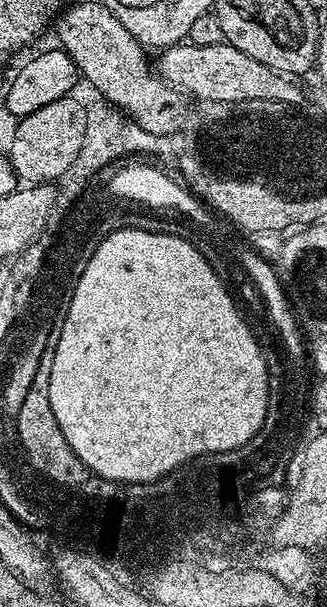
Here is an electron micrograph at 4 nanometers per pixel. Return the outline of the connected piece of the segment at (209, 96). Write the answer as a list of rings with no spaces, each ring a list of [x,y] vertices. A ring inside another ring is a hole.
[[[178,44],[176,46],[166,46],[160,51],[161,54],[161,66],[159,65],[159,73],[170,86],[177,88],[180,87],[182,91],[190,98],[197,98],[199,102],[242,102],[243,100],[251,100],[252,102],[286,102],[289,106],[301,106],[303,100],[301,100],[301,92],[303,96],[303,90],[296,86],[292,77],[286,76],[278,72],[267,68],[267,64],[259,64],[259,60],[251,60],[251,56],[247,56],[247,52],[239,52],[239,48],[228,44],[222,44],[220,46],[213,47],[199,47],[192,44]]]

